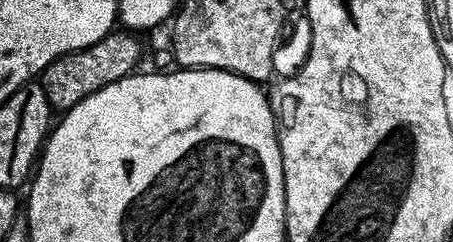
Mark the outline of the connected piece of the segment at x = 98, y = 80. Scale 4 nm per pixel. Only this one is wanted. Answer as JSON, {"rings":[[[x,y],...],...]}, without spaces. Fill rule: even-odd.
{"rings":[[[113,30],[101,42],[49,62],[41,73],[41,83],[52,109],[59,114],[67,112],[77,106],[77,102],[89,98],[89,94],[132,75],[140,67],[139,59],[143,56],[143,44],[135,36],[138,35],[131,30]]]}

